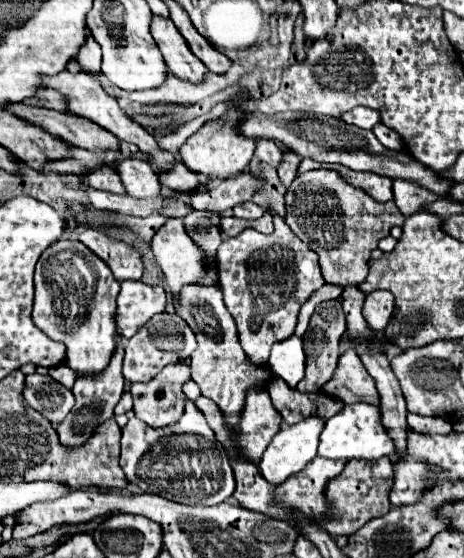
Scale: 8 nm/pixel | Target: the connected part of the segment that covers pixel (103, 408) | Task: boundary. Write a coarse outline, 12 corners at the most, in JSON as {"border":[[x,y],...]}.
{"border":[[122,346],[98,376],[80,376],[76,404],[56,428],[68,448],[82,446],[114,416],[124,392]]}

